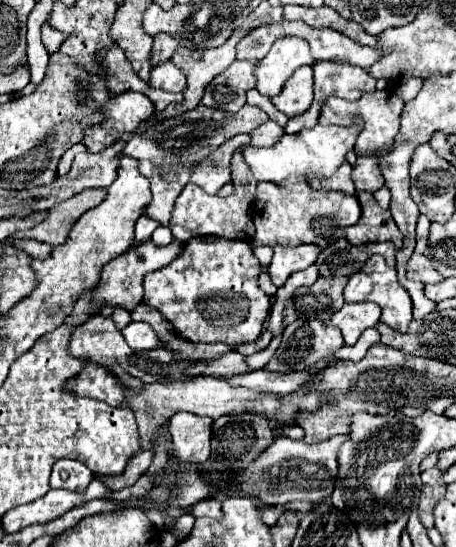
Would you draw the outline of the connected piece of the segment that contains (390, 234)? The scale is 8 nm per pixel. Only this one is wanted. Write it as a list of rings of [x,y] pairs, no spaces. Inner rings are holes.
[[[357,193],[361,203],[361,219],[345,229],[345,237],[351,245],[365,245],[371,241],[391,241],[397,249],[403,245],[401,231],[397,229],[389,211],[381,209],[371,193]]]

